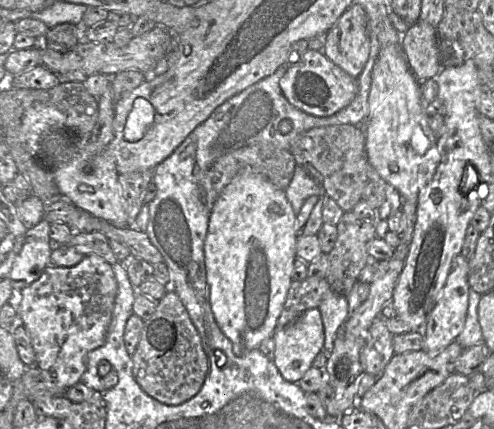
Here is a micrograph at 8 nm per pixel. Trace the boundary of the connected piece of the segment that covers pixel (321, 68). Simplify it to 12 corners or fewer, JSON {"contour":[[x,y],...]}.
{"contour":[[309,49],[280,87],[294,107],[330,117],[358,80]]}

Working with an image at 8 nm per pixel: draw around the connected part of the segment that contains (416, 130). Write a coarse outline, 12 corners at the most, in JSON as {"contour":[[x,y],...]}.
{"contour":[[400,43],[373,69],[369,164],[418,203],[439,164]]}

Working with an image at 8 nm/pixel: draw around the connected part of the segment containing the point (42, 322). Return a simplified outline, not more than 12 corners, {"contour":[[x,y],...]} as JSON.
{"contour":[[49,265],[21,290],[36,366],[80,382],[105,344],[112,265]]}

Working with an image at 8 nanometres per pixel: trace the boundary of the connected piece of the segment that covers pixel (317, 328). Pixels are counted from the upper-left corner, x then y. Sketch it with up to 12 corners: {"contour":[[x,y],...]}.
{"contour":[[319,308],[276,329],[274,363],[298,383],[324,346]]}

